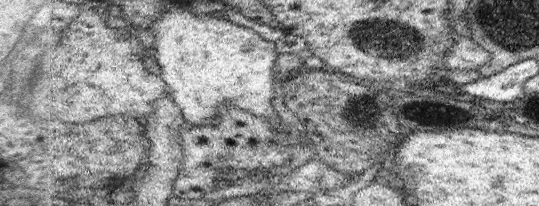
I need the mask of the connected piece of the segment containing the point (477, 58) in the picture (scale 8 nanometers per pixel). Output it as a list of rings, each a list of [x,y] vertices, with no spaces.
[[[458,35],[455,47],[452,48],[448,58],[447,67],[463,68],[465,70],[480,70],[491,62],[491,53],[487,47],[479,45],[472,36]]]

